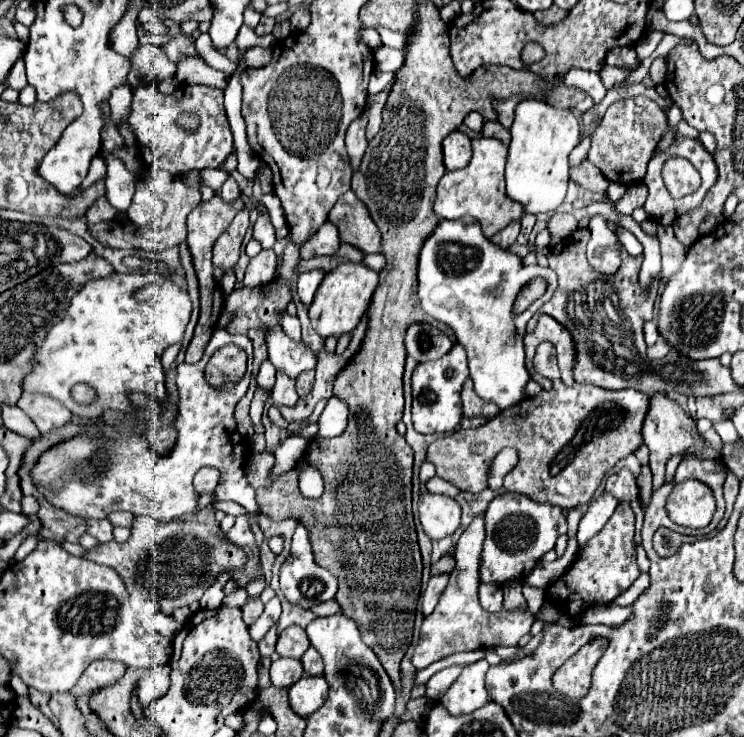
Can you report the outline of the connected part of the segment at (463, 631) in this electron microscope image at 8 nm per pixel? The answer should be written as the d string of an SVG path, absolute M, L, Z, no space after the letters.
M478 514L472 524L462 532L460 540L456 542L456 568L450 572L450 582L446 590L442 592L432 616L426 616L420 630L420 640L414 650L412 664L416 670L422 670L430 666L432 662L446 658L456 652L466 650L488 650L496 646L516 646L518 640L530 632L530 626L534 624L534 614L524 608L506 610L500 612L488 612L480 606L478 588L480 588L480 552L484 546L484 514Z

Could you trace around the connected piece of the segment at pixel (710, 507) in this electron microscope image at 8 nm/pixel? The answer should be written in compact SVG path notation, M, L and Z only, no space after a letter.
M686 480L676 484L666 502L666 510L670 518L676 524L688 528L709 524L715 507L712 490L698 480Z

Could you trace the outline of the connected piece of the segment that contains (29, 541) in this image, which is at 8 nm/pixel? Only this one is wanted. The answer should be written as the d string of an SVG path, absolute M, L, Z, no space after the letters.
M28 536L26 540L24 540L24 544L16 550L16 554L14 554L14 558L12 558L12 562L20 562L26 554L30 554L32 550L34 550L34 546L36 546L36 542L40 540L40 536Z

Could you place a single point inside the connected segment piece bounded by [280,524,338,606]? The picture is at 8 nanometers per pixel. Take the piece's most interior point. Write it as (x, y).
(302, 581)

